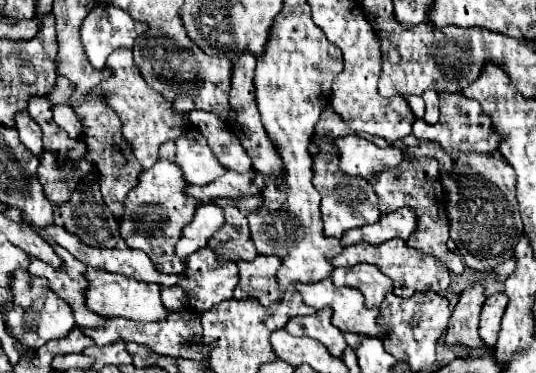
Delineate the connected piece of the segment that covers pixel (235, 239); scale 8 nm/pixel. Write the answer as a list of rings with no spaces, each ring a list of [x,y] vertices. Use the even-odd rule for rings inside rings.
[[[250,195],[232,203],[230,199],[214,199],[212,203],[222,207],[228,217],[224,227],[220,227],[220,231],[216,231],[216,235],[212,235],[212,239],[208,241],[208,247],[214,253],[218,247],[218,253],[224,257],[224,259],[218,259],[218,263],[224,265],[224,263],[236,263],[236,261],[252,261],[258,255],[258,251],[252,245],[244,211],[258,209],[262,203],[260,195]]]

